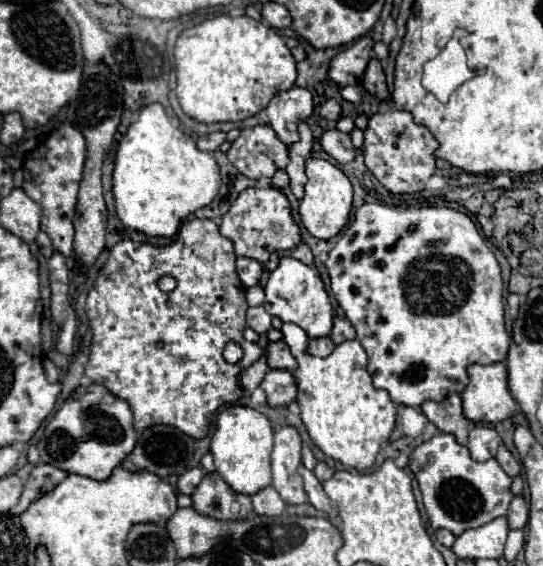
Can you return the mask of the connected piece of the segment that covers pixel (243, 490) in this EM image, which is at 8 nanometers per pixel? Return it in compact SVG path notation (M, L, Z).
M227 406L217 416L217 426L211 436L211 454L217 474L239 494L257 494L271 484L269 454L273 448L273 428L265 414L249 406Z

